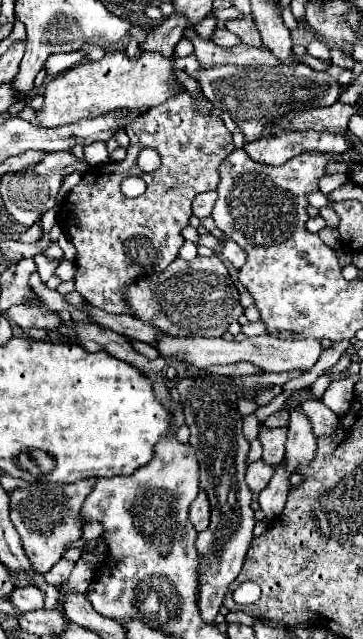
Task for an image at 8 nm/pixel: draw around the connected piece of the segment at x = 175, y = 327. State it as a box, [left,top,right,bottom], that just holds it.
[125,256,243,336]

